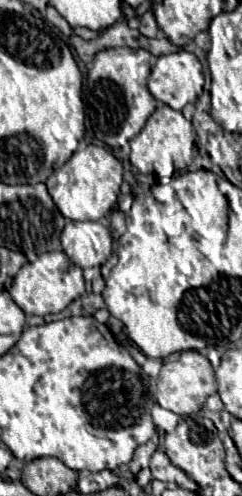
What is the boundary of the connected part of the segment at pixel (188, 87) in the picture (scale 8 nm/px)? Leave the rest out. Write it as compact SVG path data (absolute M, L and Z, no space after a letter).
M187 51L161 55L149 75L147 87L157 101L181 111L187 103L195 103L204 89L201 63Z

